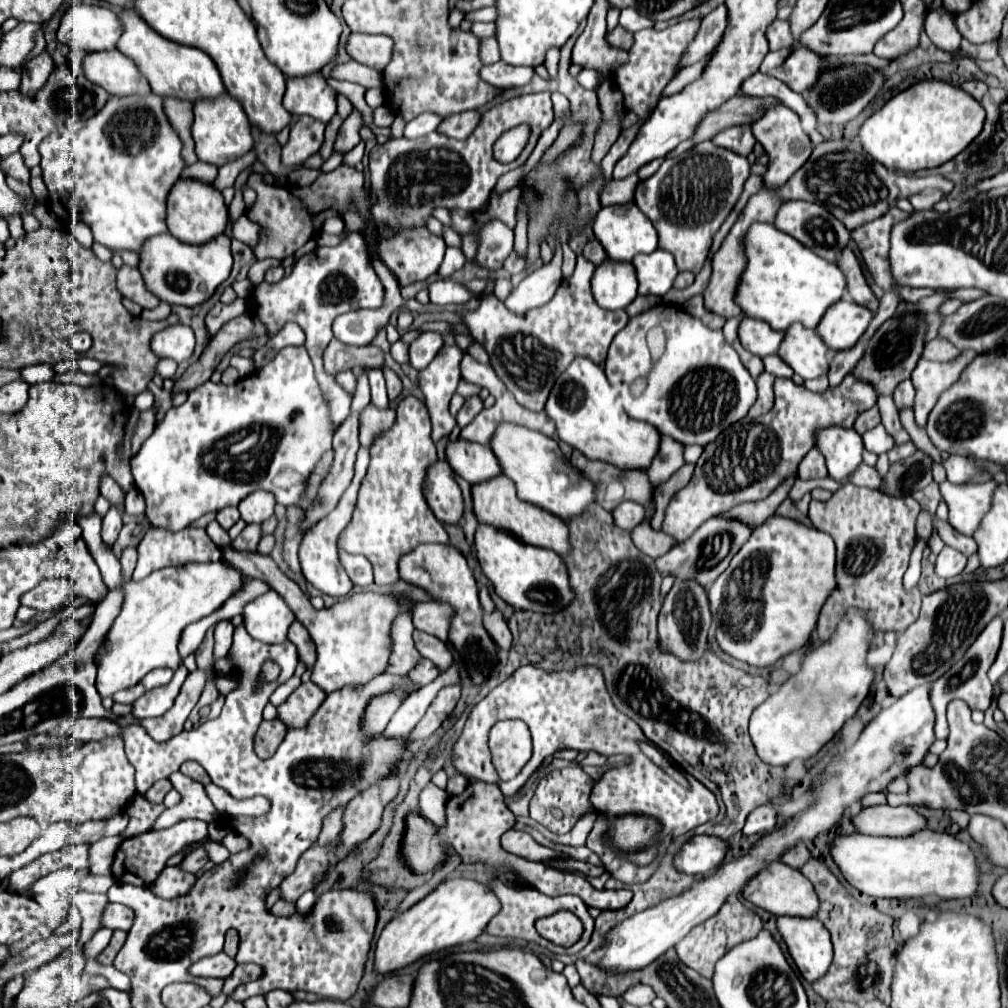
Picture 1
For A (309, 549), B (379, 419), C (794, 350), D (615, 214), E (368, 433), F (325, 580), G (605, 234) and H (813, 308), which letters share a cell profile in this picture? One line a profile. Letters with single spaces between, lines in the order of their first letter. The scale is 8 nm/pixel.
A F
B E
C
D G
H

